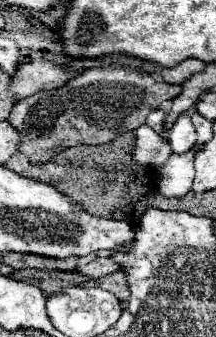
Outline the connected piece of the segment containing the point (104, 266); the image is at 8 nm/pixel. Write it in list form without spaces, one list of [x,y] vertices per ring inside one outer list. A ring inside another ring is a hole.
[[[96,257],[92,263],[86,263],[84,267],[78,267],[76,271],[80,275],[90,277],[90,279],[98,279],[98,277],[104,277],[108,273],[118,271],[118,265],[112,259],[108,259],[108,257]]]

